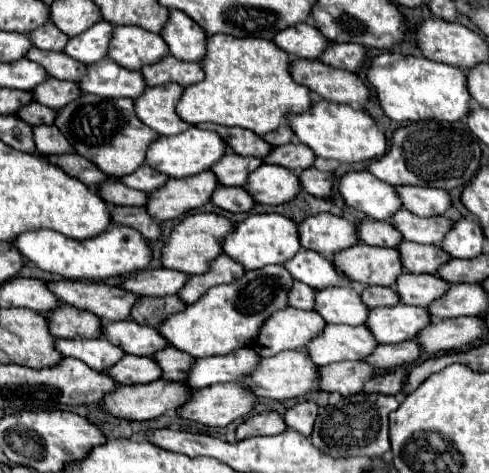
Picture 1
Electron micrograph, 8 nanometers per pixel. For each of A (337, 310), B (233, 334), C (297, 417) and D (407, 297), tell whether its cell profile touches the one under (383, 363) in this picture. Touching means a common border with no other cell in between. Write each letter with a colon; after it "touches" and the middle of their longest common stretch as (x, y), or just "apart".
A: apart
B: apart
C: apart
D: apart

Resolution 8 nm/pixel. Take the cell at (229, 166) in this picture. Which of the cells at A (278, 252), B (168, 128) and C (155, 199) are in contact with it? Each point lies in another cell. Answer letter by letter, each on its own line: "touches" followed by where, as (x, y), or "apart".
A: apart
B: apart
C: touches (214, 175)

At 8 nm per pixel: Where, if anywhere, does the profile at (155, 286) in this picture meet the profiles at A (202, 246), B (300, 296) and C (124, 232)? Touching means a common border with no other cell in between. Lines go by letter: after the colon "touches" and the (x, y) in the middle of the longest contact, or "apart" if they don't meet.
A: touches (176, 269)
B: apart
C: touches (136, 272)

